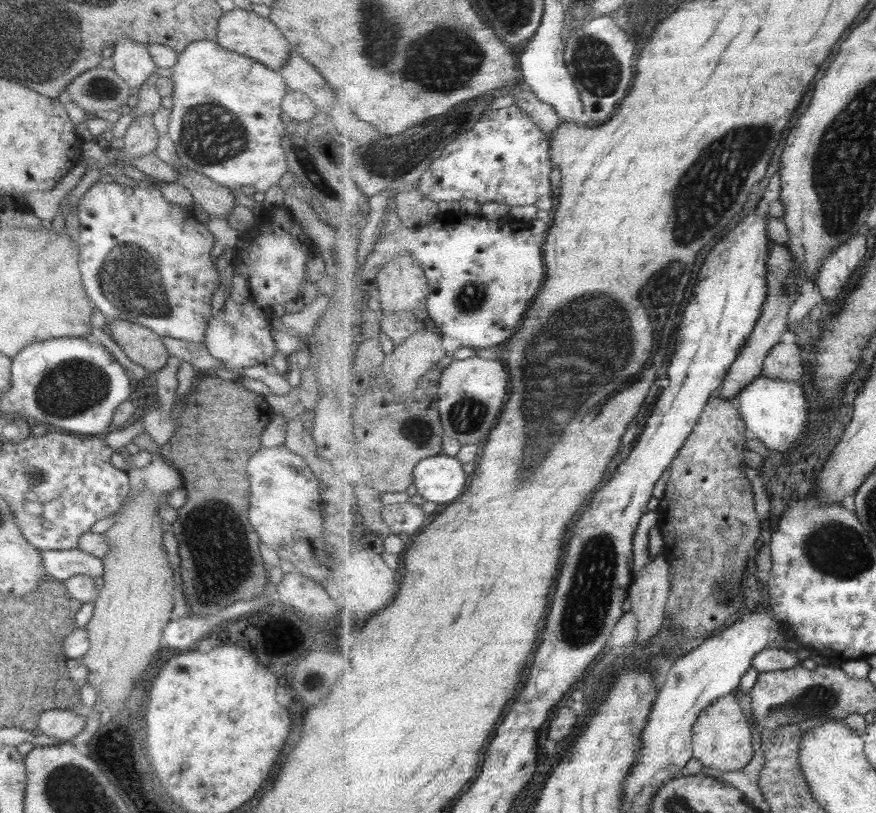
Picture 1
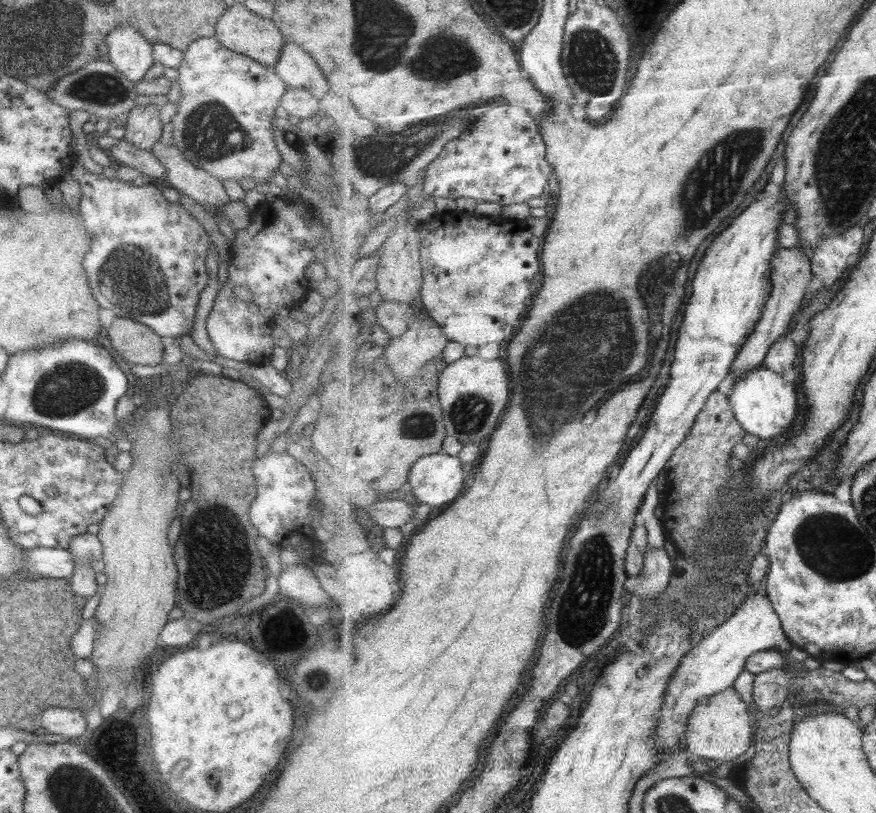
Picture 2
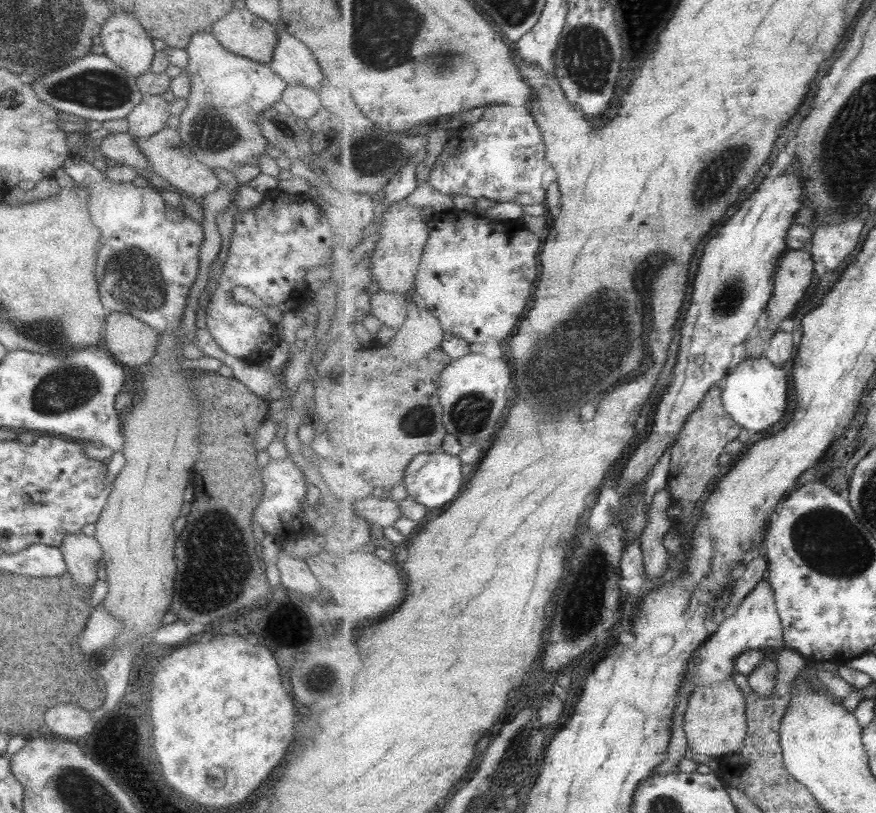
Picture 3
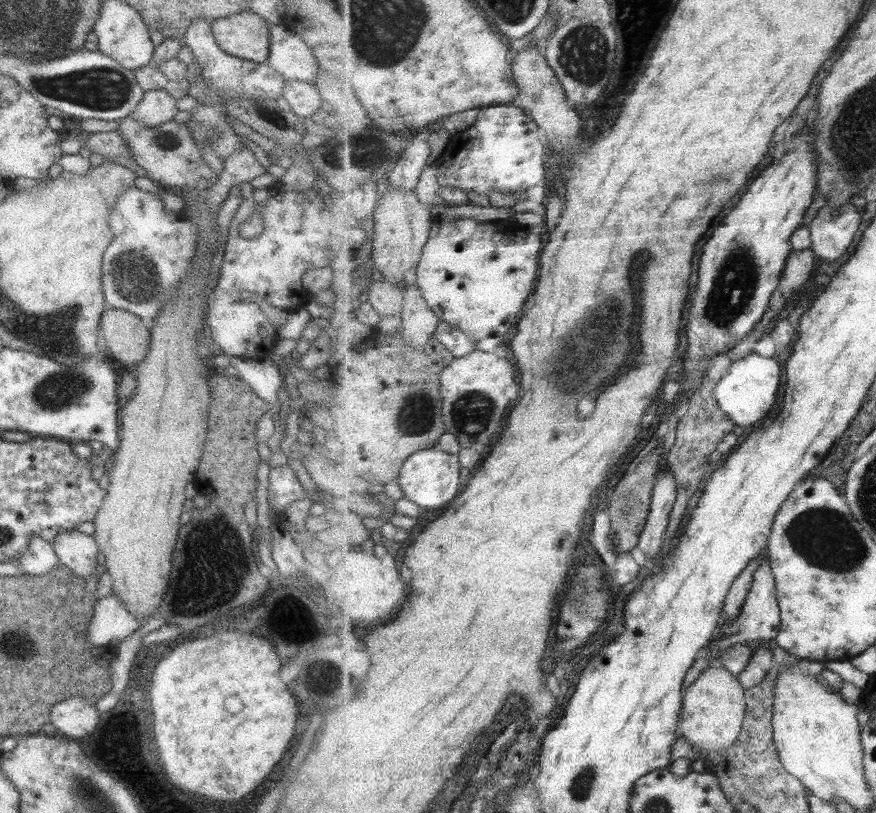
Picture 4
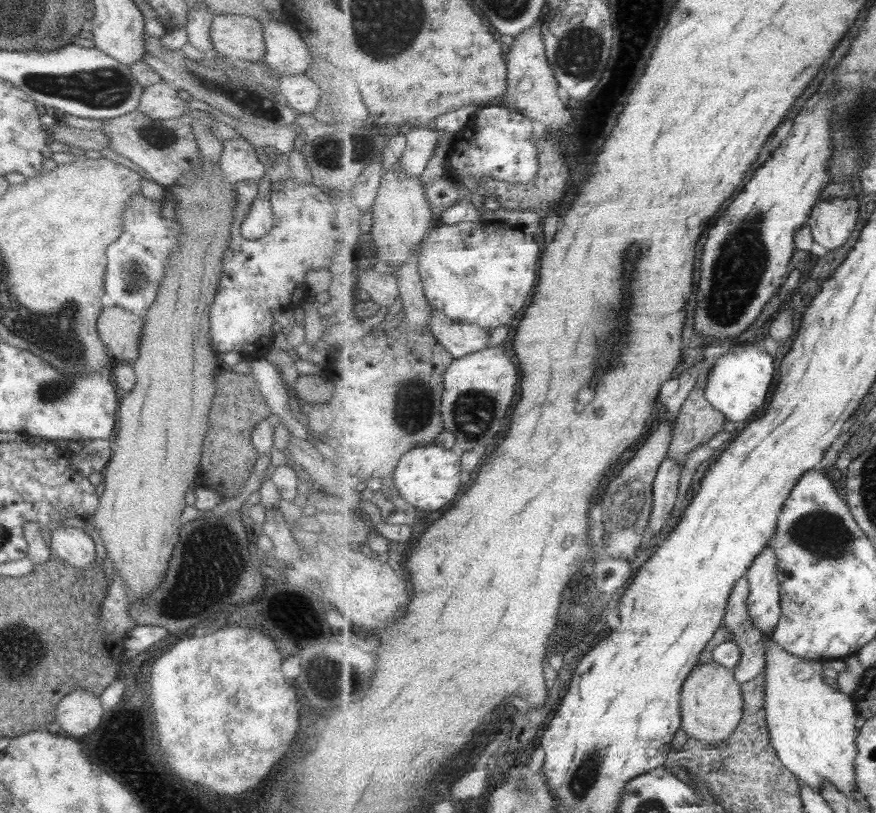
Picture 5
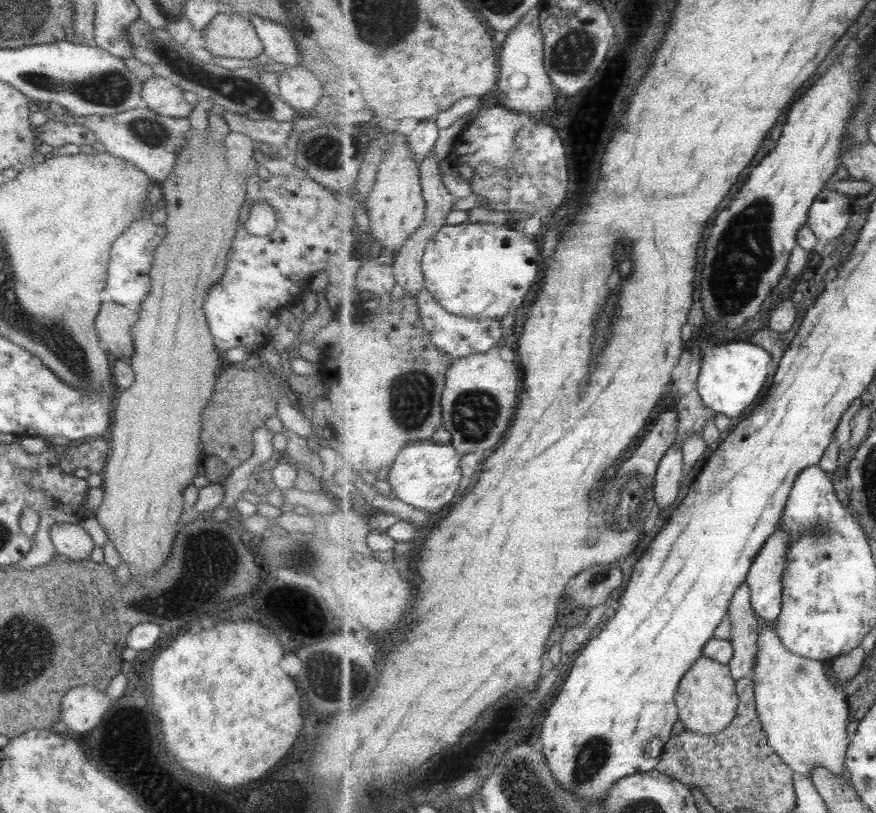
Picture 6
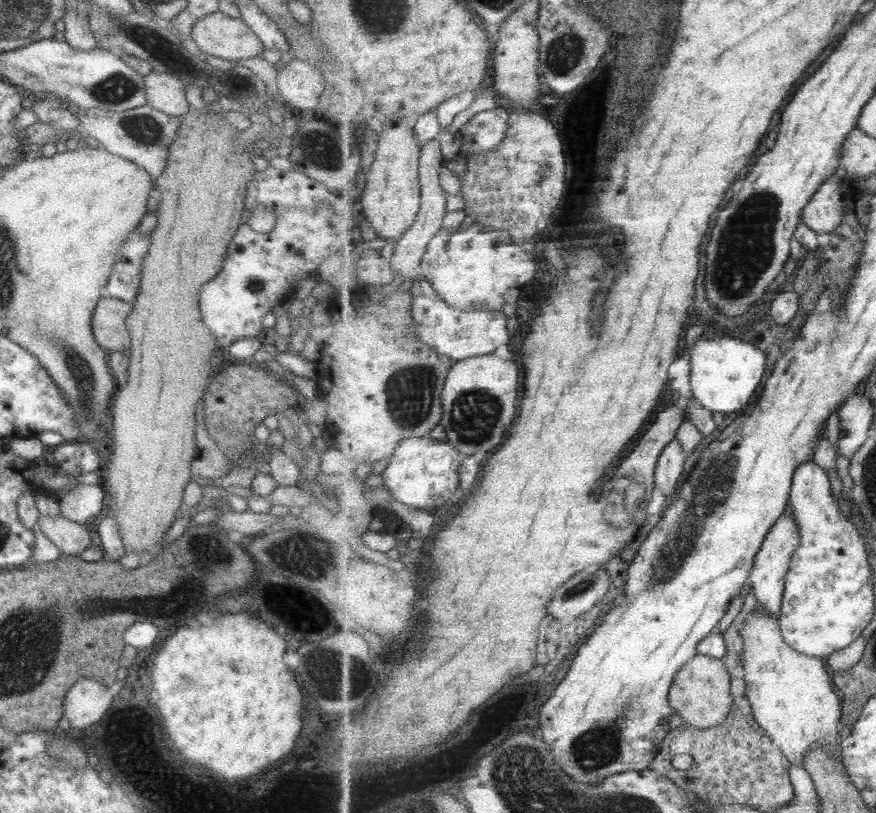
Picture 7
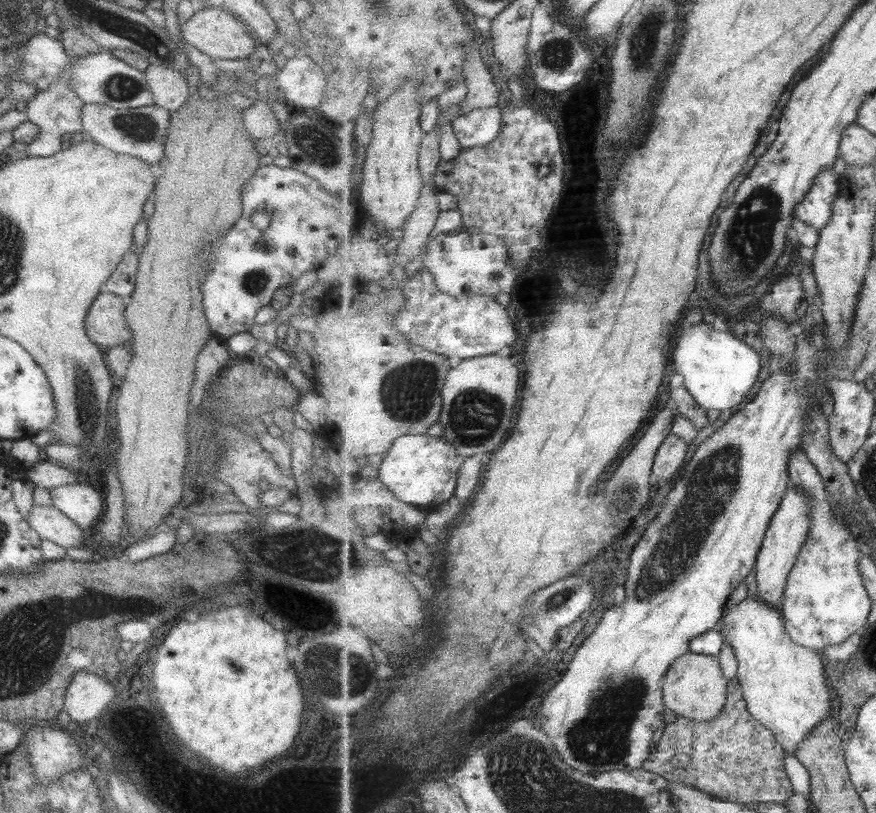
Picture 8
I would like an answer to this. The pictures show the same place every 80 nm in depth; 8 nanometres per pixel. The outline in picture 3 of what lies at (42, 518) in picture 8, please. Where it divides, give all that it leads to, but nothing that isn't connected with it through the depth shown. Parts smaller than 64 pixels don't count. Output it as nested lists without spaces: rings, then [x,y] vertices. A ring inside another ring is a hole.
[[[66,534],[58,549],[69,576],[77,584],[91,588],[97,580],[98,560],[102,558],[101,547],[94,535]]]

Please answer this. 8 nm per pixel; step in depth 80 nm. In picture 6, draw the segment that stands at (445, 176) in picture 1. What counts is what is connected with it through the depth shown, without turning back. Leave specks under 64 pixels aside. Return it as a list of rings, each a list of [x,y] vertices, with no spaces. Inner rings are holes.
[[[492,104],[488,108],[486,107],[463,129],[448,159],[456,164],[468,164],[473,169],[483,163],[495,165],[500,169],[508,169],[518,149],[514,141],[515,137],[525,118],[526,116],[507,109],[505,106]]]

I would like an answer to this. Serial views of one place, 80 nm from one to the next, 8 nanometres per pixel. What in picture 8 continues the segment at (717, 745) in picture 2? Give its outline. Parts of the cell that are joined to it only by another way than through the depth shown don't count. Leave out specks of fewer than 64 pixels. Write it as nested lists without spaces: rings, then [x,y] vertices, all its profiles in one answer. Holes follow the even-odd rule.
[[[686,652],[668,668],[664,678],[664,703],[678,717],[693,718],[698,721],[713,720],[723,712],[727,702],[728,686],[732,682],[725,679],[718,655],[704,655]]]

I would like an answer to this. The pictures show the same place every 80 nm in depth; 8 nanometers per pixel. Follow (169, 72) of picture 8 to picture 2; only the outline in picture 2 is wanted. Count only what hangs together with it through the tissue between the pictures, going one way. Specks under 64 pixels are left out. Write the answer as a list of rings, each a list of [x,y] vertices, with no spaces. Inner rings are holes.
[[[154,104],[136,105],[126,113],[124,139],[134,148],[149,150],[161,136],[162,122],[159,106]]]

